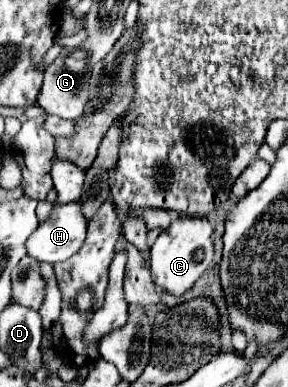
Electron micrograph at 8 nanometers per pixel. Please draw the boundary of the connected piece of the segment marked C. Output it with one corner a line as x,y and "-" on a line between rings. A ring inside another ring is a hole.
177,217
151,247
153,283
173,295
181,295
193,287
213,259
213,225
207,217

